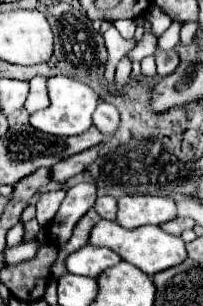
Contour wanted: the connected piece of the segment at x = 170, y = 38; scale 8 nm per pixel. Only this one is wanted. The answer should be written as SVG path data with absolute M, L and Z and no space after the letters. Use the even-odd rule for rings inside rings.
M173 22L161 36L159 36L159 44L157 44L157 48L159 50L173 50L173 48L177 48L179 46L179 30L181 30L181 26L183 26L183 22Z

